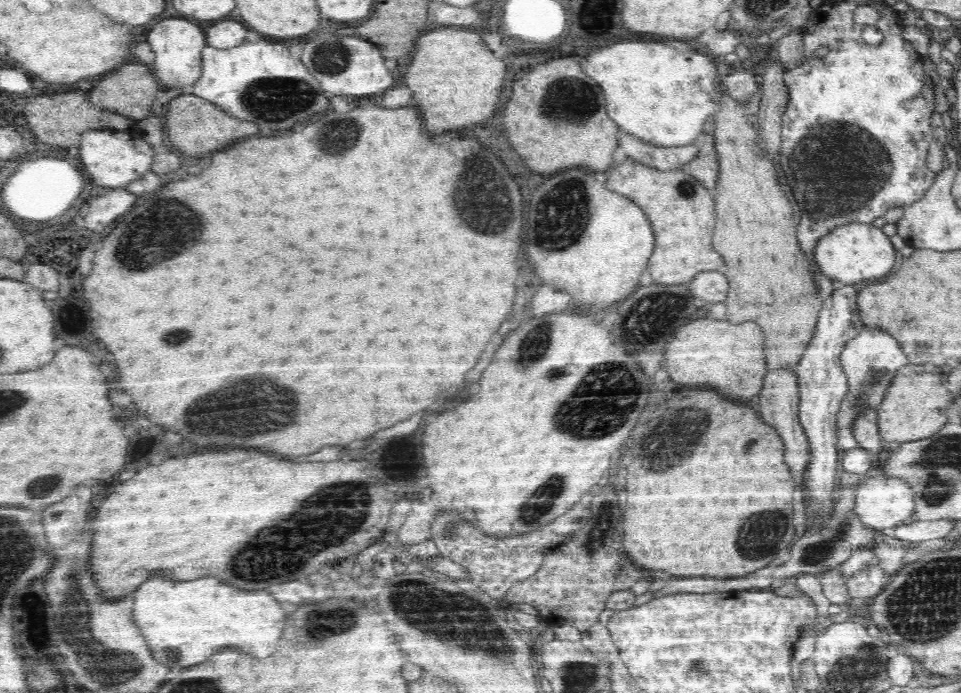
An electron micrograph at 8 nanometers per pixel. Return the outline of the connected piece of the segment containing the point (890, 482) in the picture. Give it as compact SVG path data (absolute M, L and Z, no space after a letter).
M884 475L868 478L868 480L862 478L856 492L858 494L856 494L856 508L854 508L854 512L860 518L860 522L868 529L882 531L884 528L899 526L908 522L906 518L911 516L914 509L916 509L912 489L899 479L888 478Z

